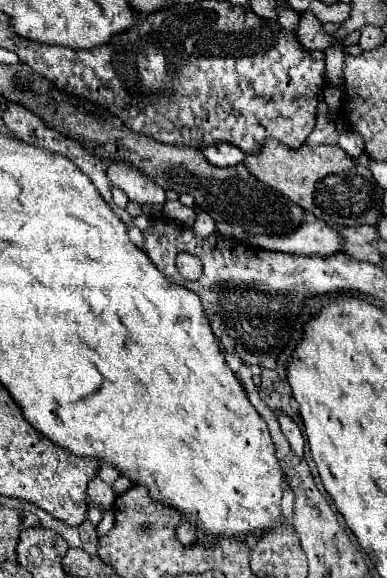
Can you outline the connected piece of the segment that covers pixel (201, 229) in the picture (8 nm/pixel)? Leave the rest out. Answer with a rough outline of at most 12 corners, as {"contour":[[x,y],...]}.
{"contour":[[199,211],[193,225],[195,235],[209,237],[217,231],[205,211]]}

